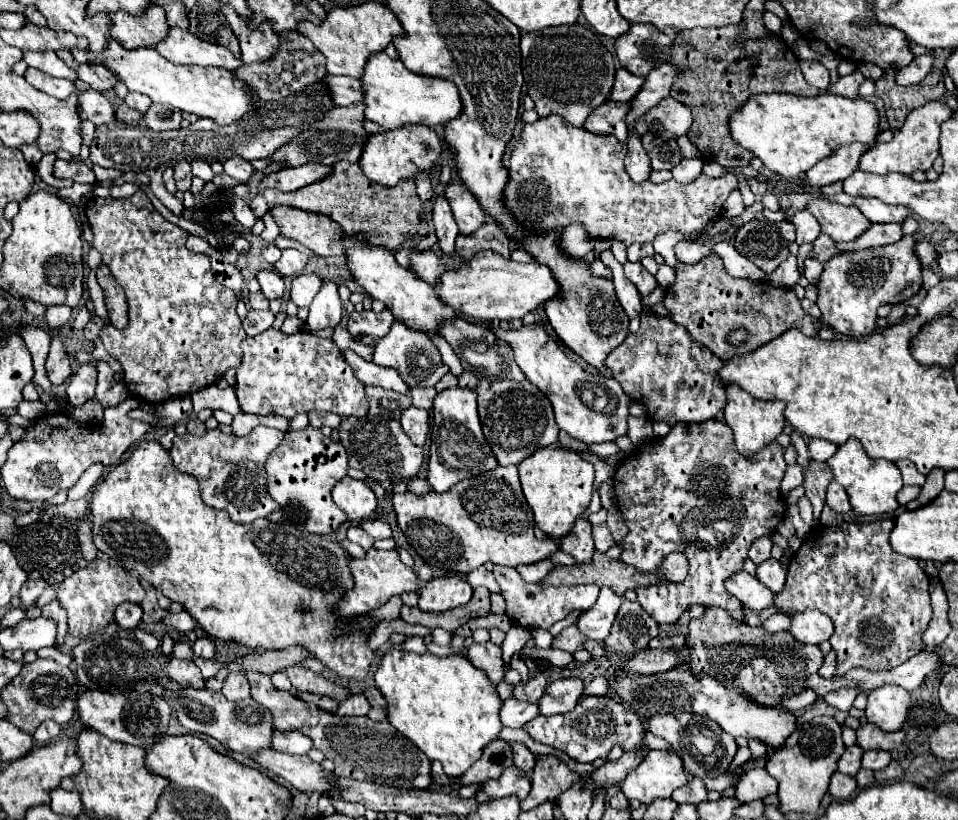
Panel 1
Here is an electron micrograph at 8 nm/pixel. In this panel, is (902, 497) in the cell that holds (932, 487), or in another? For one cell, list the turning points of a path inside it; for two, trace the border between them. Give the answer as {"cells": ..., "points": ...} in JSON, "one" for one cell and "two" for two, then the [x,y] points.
{"cells":"two","points":[[906,506],[909,502],[912,502],[913,500],[915,500],[915,498],[917,498],[919,492],[921,492],[921,487]]}

